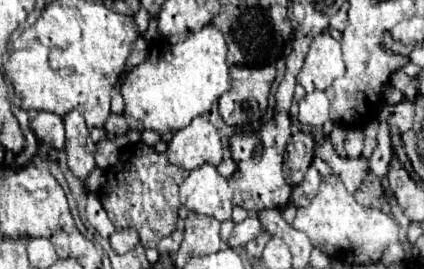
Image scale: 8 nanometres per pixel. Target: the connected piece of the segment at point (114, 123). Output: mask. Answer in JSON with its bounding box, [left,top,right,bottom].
[104,115,130,135]

